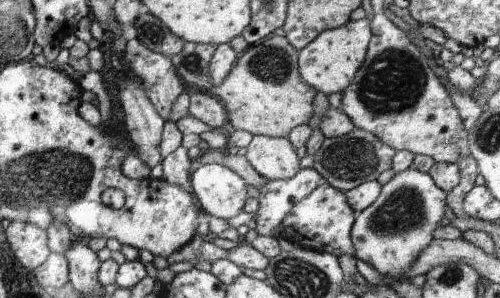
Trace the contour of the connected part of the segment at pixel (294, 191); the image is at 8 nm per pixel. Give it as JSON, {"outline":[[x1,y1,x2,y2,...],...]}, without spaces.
{"outline":[[315,168,301,169,293,178,269,181,259,189,261,207,256,212,256,231,259,235,271,235,279,223,283,222,287,213,302,198,309,196,317,186,321,175]]}

